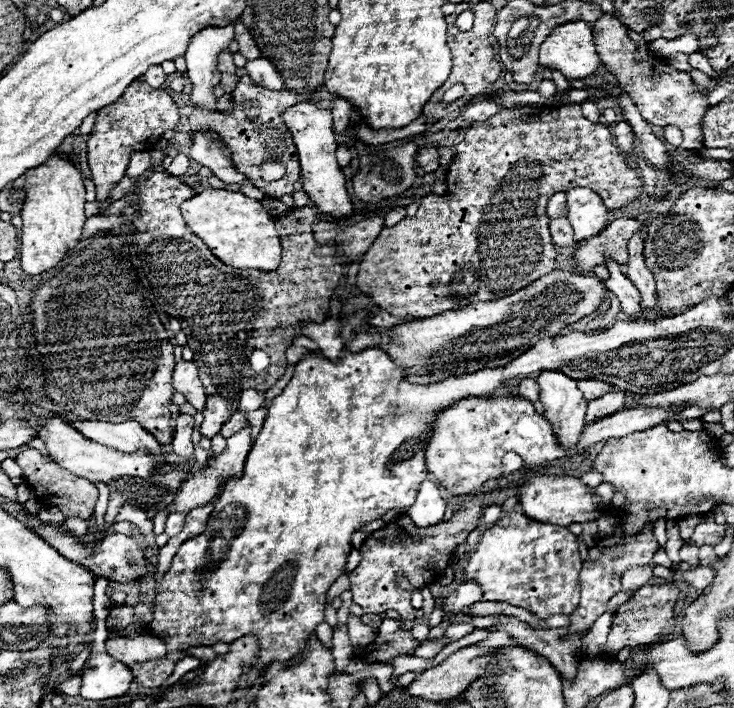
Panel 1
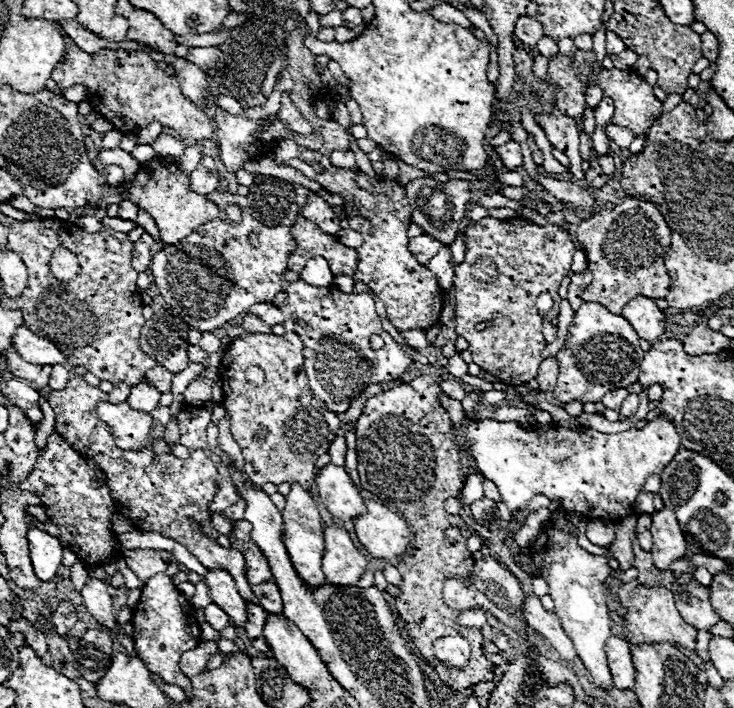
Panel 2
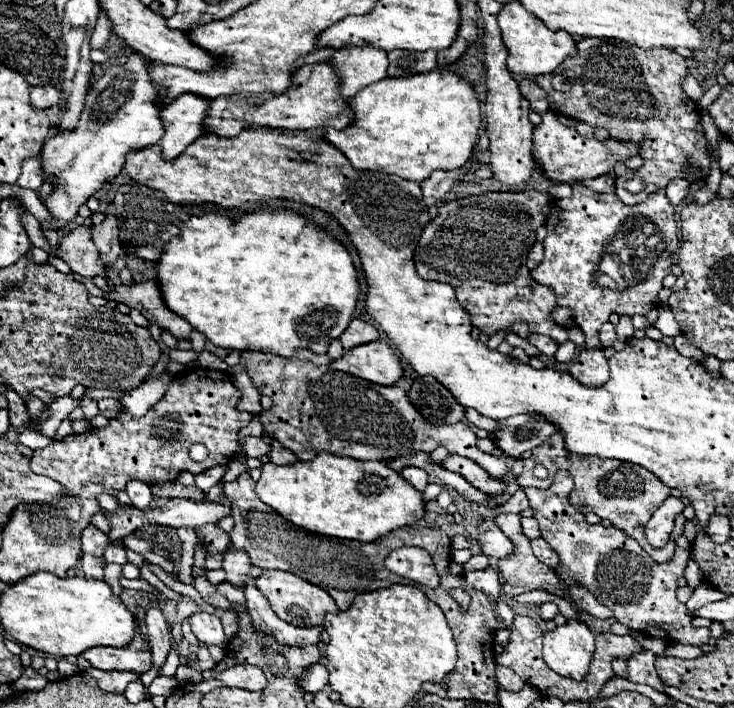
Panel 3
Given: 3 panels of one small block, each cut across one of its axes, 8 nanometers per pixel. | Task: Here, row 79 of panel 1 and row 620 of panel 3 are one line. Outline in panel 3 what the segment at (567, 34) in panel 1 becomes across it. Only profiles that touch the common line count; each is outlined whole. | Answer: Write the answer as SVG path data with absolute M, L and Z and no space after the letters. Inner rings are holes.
M568 620L556 630L544 632L546 664L568 678L586 676L594 654L594 632L582 620Z

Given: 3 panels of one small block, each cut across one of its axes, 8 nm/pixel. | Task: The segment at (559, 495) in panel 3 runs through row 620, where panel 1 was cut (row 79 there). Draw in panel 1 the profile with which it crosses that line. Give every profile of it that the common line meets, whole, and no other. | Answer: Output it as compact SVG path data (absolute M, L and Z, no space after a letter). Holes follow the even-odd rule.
M602 16L594 26L594 42L600 60L616 74L618 84L622 90L628 90L630 98L634 100L636 108L644 116L646 122L654 126L678 126L684 134L684 142L680 144L682 150L696 150L702 148L702 118L710 110L708 98L696 88L686 72L674 70L664 64L660 58L650 58L644 62L634 62L632 54L636 52L634 42L628 36L626 26L620 24L614 16Z

